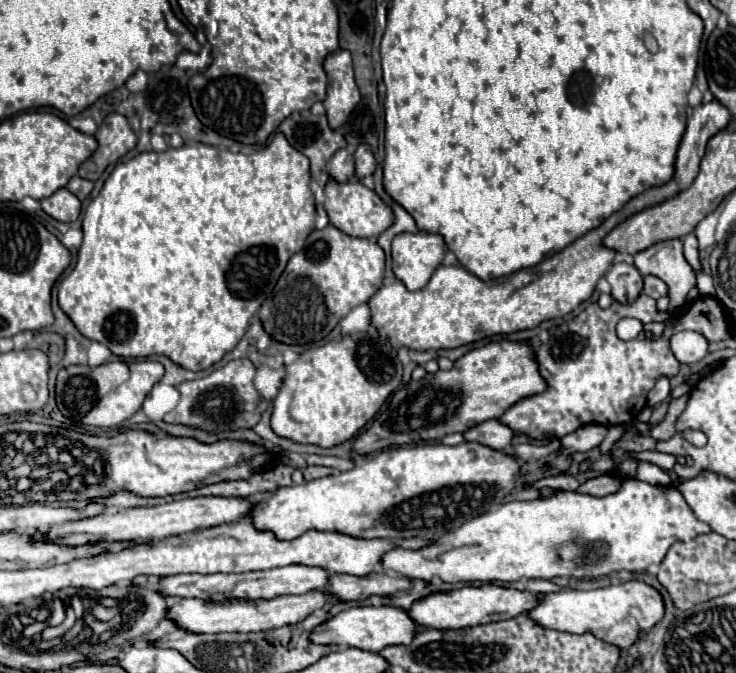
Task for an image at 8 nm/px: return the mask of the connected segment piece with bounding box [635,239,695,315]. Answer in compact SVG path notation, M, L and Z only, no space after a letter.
M669 239L651 245L635 255L635 267L639 273L655 275L669 287L671 305L667 312L675 315L679 307L687 301L687 293L695 287L695 271L683 257L683 243L679 239Z

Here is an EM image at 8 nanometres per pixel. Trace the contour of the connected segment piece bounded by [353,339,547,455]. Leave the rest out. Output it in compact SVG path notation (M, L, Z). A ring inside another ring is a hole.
M491 341L483 347L471 349L465 353L461 359L453 363L449 371L437 371L437 373L427 373L419 381L409 381L405 395L395 393L389 401L389 405L375 417L371 427L363 431L355 439L355 453L367 455L391 445L409 445L409 443L419 443L419 441L441 441L449 433L463 433L487 419L497 419L507 411L507 407L513 407L519 403L519 399L525 399L527 395L539 395L547 389L547 381L539 373L539 363L535 363L535 351L527 343L515 343L515 341Z

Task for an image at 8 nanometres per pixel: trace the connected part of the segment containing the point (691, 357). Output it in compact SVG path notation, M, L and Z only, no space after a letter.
M679 331L671 337L671 351L679 363L697 363L709 353L709 343L697 331Z

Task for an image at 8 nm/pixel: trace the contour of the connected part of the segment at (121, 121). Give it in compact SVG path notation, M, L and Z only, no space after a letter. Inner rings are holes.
M111 113L103 119L95 139L99 143L97 151L79 167L79 177L89 181L97 181L111 163L117 163L137 145L135 133L131 131L127 119L119 113Z

